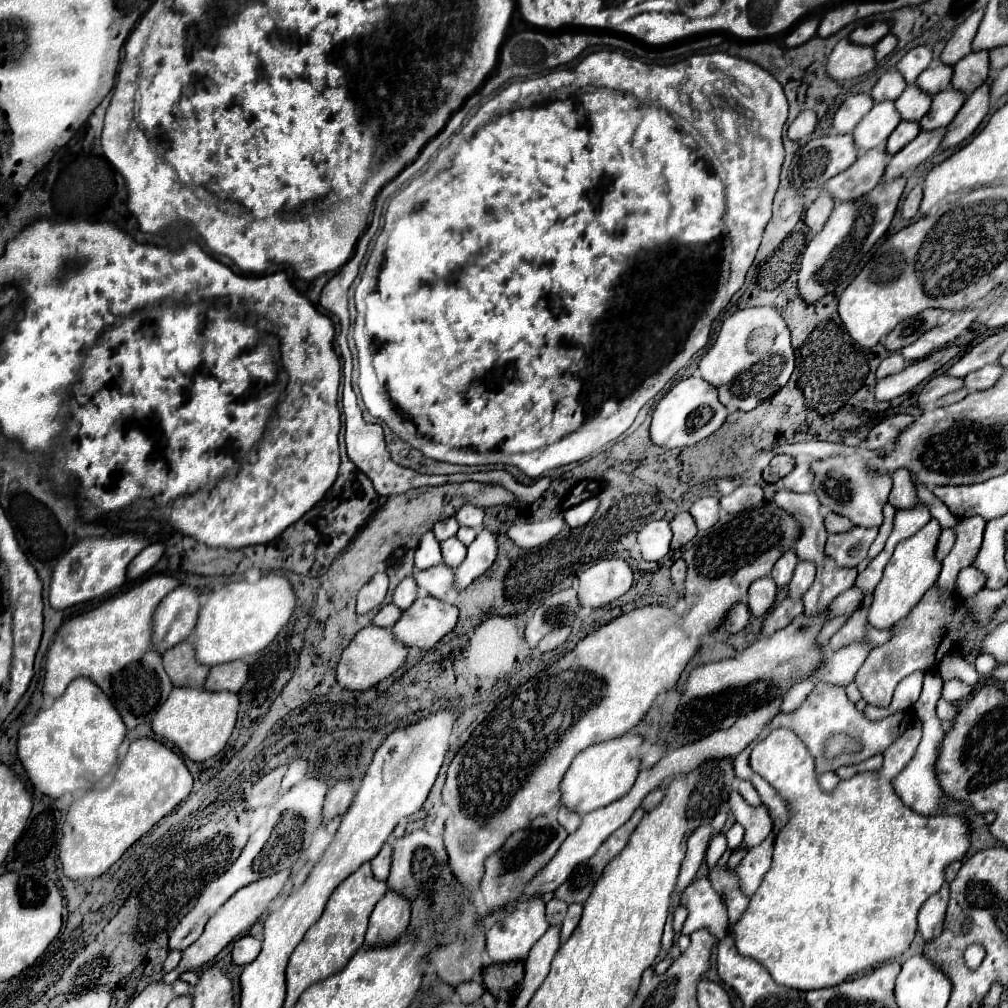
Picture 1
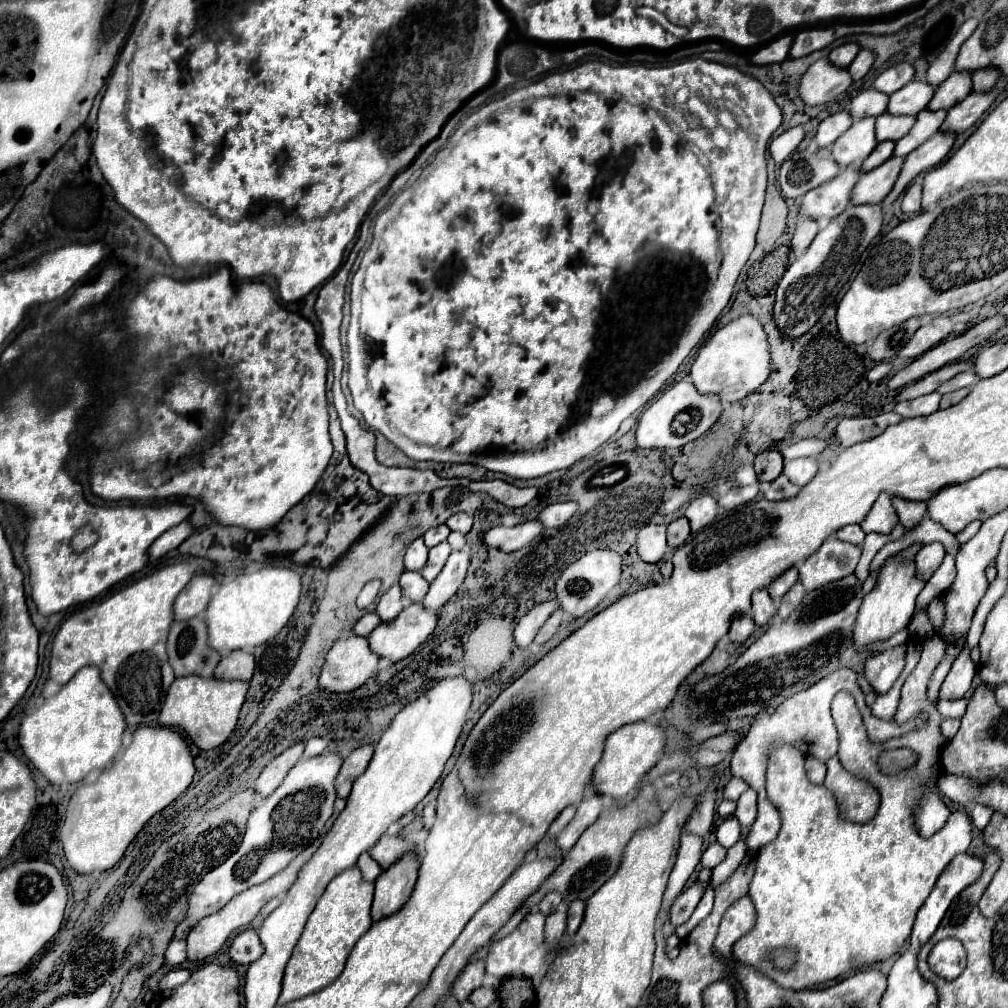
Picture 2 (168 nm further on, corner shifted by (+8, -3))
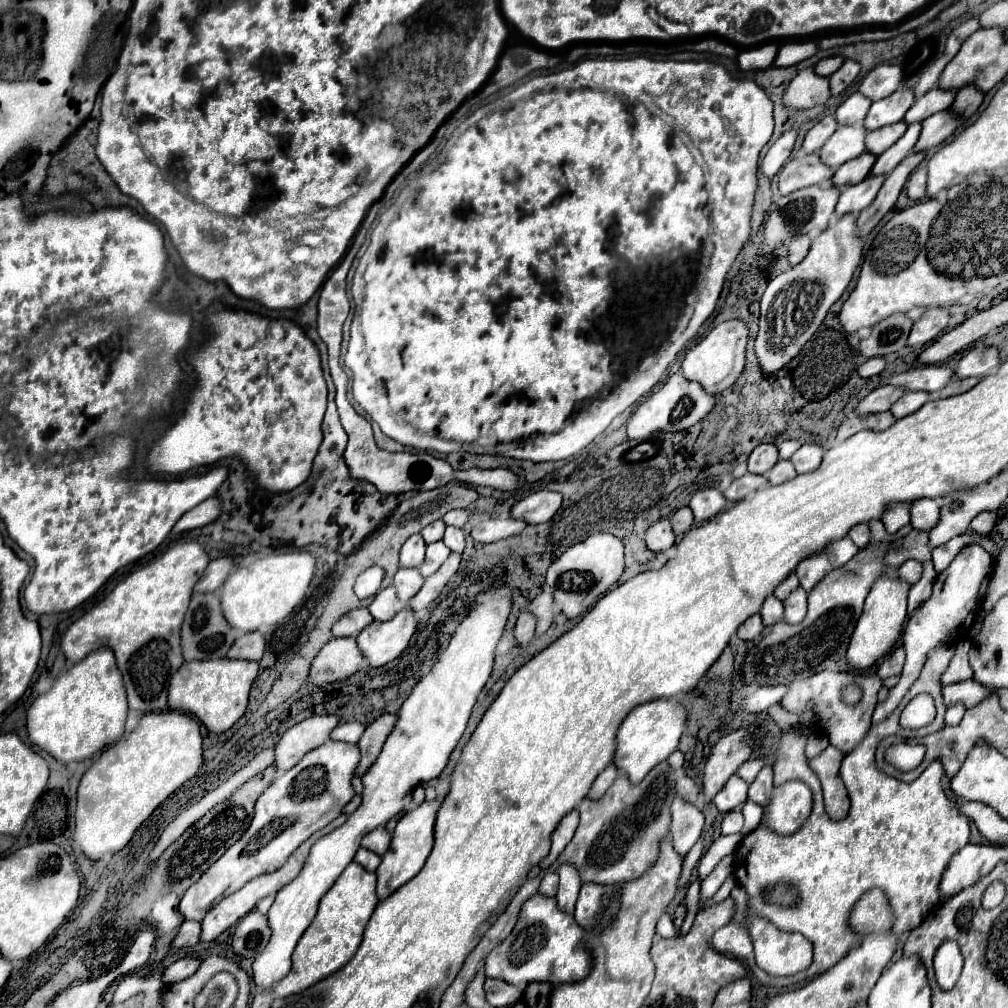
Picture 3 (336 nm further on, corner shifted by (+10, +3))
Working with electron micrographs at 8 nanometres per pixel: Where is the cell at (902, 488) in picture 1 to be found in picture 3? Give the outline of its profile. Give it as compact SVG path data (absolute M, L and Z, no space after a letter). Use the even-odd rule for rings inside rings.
M917 499L911 503L911 525L921 531L933 529L939 517L939 503L933 499Z

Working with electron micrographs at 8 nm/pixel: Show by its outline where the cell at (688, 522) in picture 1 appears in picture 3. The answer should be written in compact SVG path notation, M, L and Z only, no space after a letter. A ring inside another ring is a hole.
M681 507L673 513L671 517L671 525L673 525L673 533L679 535L679 533L685 533L693 527L693 513L689 507Z

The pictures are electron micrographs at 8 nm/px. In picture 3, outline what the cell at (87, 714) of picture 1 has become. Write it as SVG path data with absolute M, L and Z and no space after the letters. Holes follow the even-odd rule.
M101 647L85 661L79 661L67 669L55 685L39 695L27 711L27 733L29 741L45 749L53 759L61 763L85 761L99 753L103 747L117 743L123 737L127 719L127 697L117 673L113 651Z

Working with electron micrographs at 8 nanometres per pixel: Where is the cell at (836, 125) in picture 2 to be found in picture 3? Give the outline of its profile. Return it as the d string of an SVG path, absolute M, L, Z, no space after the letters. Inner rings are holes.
M833 115L823 117L823 119L821 119L813 129L809 129L809 133L805 135L805 141L803 141L805 153L815 153L815 151L819 151L819 149L825 145L825 141L835 133L835 129L837 129L837 119L835 119Z

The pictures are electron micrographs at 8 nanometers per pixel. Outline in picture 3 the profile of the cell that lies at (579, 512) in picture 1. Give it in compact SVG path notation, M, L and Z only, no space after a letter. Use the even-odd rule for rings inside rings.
M535 491L513 505L511 515L525 523L547 523L561 507L561 493Z

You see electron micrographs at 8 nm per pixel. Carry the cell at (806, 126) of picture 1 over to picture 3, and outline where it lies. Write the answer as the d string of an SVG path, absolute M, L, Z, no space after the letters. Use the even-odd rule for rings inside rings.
M791 129L787 133L783 133L765 153L763 161L761 161L761 171L763 175L767 175L769 179L773 175L777 175L781 171L781 167L785 165L785 161L789 159L791 151L793 151L793 145L795 145L795 139L797 139L797 131Z

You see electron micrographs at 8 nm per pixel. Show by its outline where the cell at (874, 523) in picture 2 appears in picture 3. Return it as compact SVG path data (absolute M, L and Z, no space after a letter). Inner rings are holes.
M907 503L887 505L885 515L881 515L881 521L889 533L897 533L903 525L909 523L909 505Z

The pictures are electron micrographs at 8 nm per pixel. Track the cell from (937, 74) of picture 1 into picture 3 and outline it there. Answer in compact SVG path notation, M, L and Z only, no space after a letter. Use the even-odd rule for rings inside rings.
M901 87L895 93L891 93L889 97L873 101L873 105L865 117L867 131L901 121L903 115L907 113L907 109L913 105L913 101L915 101L915 95L909 87Z

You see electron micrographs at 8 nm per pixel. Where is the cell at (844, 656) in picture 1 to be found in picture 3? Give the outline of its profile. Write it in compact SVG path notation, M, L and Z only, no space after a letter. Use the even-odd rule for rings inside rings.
M957 535L951 541L947 541L945 545L939 545L937 549L933 549L933 567L937 573L945 571L945 567L955 559L955 555L959 553L961 547L969 545L969 543L983 543L983 547L993 555L997 551L995 543L989 537L979 537L979 535Z

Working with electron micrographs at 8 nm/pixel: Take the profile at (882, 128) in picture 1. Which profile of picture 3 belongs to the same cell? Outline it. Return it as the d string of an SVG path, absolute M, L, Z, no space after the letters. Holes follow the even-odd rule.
M841 125L837 131L827 139L827 143L819 149L819 157L825 165L833 171L843 163L859 157L865 153L865 133L863 125Z

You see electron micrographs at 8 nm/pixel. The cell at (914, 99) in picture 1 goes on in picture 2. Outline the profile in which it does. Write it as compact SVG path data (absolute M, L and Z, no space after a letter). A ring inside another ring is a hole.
M883 113L877 117L875 137L879 141L899 141L909 133L913 123L915 123L915 117L895 117L895 115Z

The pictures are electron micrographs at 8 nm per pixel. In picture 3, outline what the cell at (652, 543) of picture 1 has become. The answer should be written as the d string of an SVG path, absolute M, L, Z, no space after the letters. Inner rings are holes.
M659 519L653 525L649 525L647 533L645 533L645 545L649 551L667 551L671 549L675 543L675 535L671 531L671 523L669 519Z

